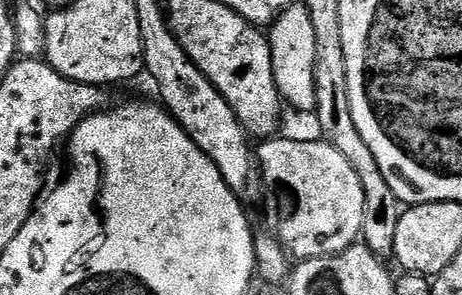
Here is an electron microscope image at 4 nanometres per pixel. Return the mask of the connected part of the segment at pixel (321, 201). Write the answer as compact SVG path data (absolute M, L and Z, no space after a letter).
M271 137L257 148L256 159L260 164L260 175L262 171L262 183L266 186L266 223L269 234L273 235L283 248L291 256L295 255L295 260L322 259L325 255L338 255L344 249L355 246L359 242L362 233L362 218L364 217L364 189L360 189L360 177L356 177L356 169L344 156L332 146L332 144L314 139L282 139L283 137Z

